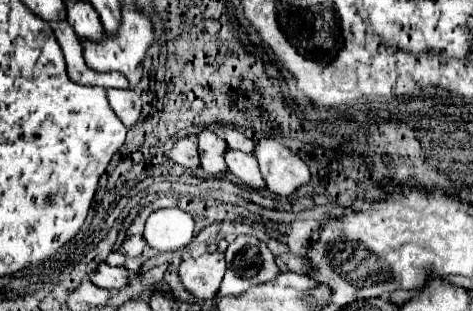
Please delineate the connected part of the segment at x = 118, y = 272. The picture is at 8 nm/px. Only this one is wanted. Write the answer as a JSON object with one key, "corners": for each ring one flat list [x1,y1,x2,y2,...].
{"corners":[[100,263,98,269,90,275,90,281,98,287,120,291,130,285,130,273,126,267,110,267,108,263]]}

